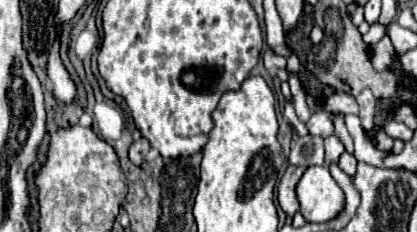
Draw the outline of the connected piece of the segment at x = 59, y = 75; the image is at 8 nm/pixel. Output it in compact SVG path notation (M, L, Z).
M53 44L49 60L47 60L47 76L53 82L53 94L61 102L71 102L75 98L75 84L71 82L67 70L61 64L59 58L59 46Z

